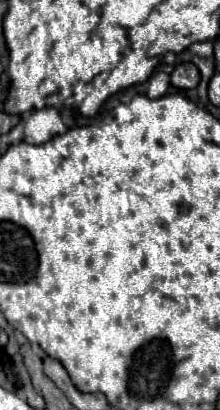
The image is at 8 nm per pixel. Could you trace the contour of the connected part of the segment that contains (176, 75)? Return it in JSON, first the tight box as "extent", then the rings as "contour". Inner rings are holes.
{"extent":[171,64,199,90],"contour":[[[179,64],[171,72],[171,84],[181,90],[195,88],[199,84],[199,70],[193,64]]]}

